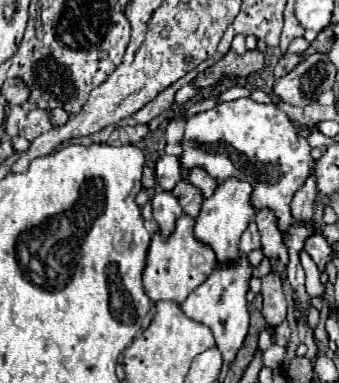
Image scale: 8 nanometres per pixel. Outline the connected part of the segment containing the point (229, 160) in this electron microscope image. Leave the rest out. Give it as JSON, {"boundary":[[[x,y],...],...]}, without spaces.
{"boundary":[[[243,97],[197,113],[185,121],[181,149],[179,165],[187,171],[199,167],[213,177],[217,185],[229,177],[249,181],[253,185],[251,205],[255,209],[273,209],[277,229],[281,229],[283,239],[287,237],[287,231],[297,223],[291,215],[291,199],[295,191],[303,187],[313,157],[309,153],[309,143],[297,133],[289,117],[277,105],[265,105],[251,97]]]}

